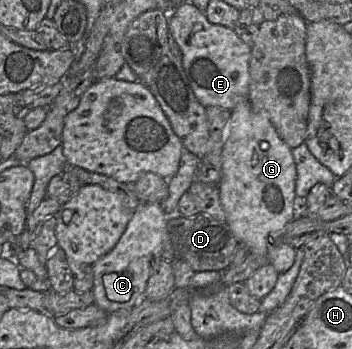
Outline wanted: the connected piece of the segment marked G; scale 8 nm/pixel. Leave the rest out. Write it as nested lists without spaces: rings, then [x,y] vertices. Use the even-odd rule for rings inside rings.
[[[249,98],[240,99],[230,115],[222,148],[219,181],[219,196],[226,214],[226,223],[235,239],[247,247],[248,253],[266,257],[278,273],[285,272],[293,265],[297,249],[285,243],[270,243],[268,239],[270,232],[280,231],[294,220],[297,173],[291,148],[280,138],[265,114],[252,110]]]

